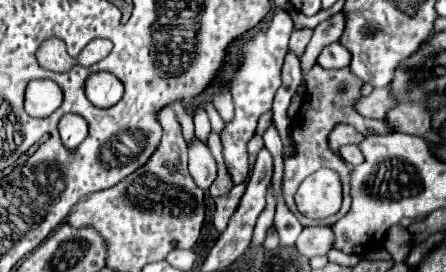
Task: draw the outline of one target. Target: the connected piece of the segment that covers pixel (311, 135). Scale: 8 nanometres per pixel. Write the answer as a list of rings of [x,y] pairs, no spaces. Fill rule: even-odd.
[[[318,64],[308,72],[306,76],[306,82],[308,82],[308,92],[306,92],[306,100],[304,100],[304,106],[300,108],[298,116],[294,118],[292,126],[290,126],[290,136],[292,136],[292,142],[294,142],[294,154],[290,158],[284,158],[284,178],[282,178],[282,198],[286,202],[286,206],[290,208],[290,212],[302,220],[296,204],[294,204],[294,194],[296,194],[296,188],[300,186],[300,182],[310,176],[312,172],[316,172],[318,168],[332,168],[340,174],[340,180],[342,180],[342,190],[344,190],[344,202],[342,202],[342,208],[326,218],[326,220],[316,220],[316,224],[322,224],[322,226],[332,226],[334,222],[338,222],[348,210],[350,210],[350,166],[338,166],[342,164],[340,156],[334,154],[328,144],[326,144],[326,136],[330,134],[330,128],[334,128],[334,124],[338,122],[346,122],[346,124],[354,124],[356,130],[360,130],[362,134],[388,134],[390,130],[386,128],[386,122],[384,120],[372,120],[372,118],[364,118],[364,116],[358,116],[358,112],[354,112],[354,100],[360,98],[360,86],[362,86],[362,80],[354,80],[354,76],[350,76],[350,72],[346,72],[346,68],[342,70],[324,70],[320,68]]]

